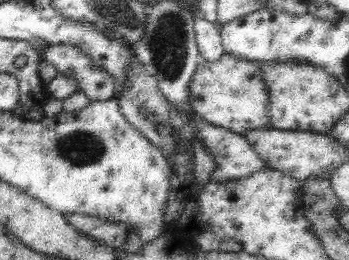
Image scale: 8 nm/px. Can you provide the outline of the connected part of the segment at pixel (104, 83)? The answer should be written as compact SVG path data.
M64 43L48 45L42 50L40 56L50 65L56 67L58 74L74 78L78 82L78 92L82 92L91 102L114 98L116 92L115 79L104 67L95 66L92 57L86 51L82 51L80 47Z

